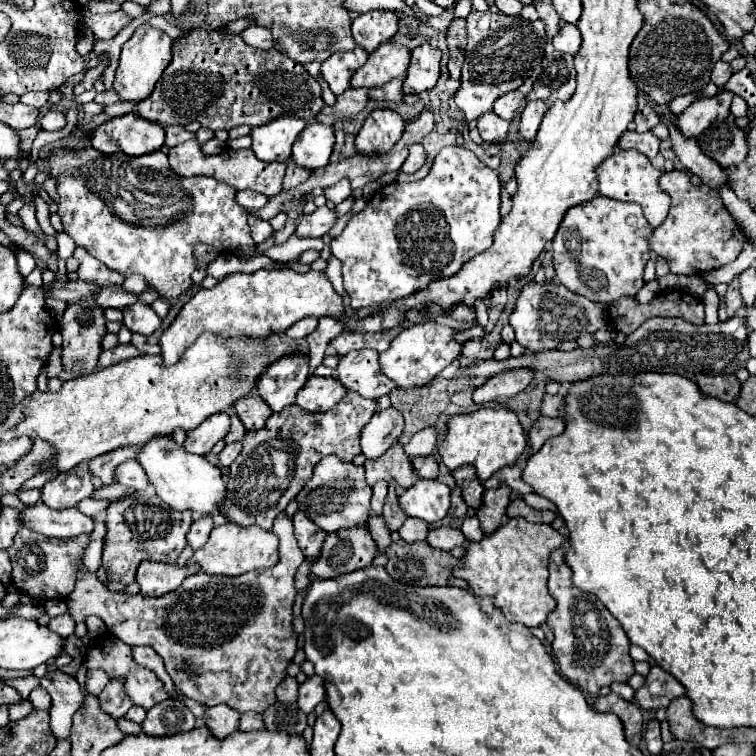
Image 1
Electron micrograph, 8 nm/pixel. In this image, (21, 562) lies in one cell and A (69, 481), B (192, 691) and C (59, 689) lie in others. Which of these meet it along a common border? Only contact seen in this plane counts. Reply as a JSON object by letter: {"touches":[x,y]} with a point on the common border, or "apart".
{"A":"apart","B":{"touches":[75,581]},"C":"apart"}

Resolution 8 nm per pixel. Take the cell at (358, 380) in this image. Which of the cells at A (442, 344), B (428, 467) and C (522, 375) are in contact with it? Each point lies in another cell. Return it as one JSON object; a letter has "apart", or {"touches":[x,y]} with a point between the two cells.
{"A":{"touches":[384,373]},"B":"apart","C":"apart"}

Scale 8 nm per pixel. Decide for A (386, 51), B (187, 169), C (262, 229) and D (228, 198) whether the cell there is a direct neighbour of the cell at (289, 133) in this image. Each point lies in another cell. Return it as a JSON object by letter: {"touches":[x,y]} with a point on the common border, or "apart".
{"A":"apart","B":{"touches":[265,161]},"C":"apart","D":"apart"}

